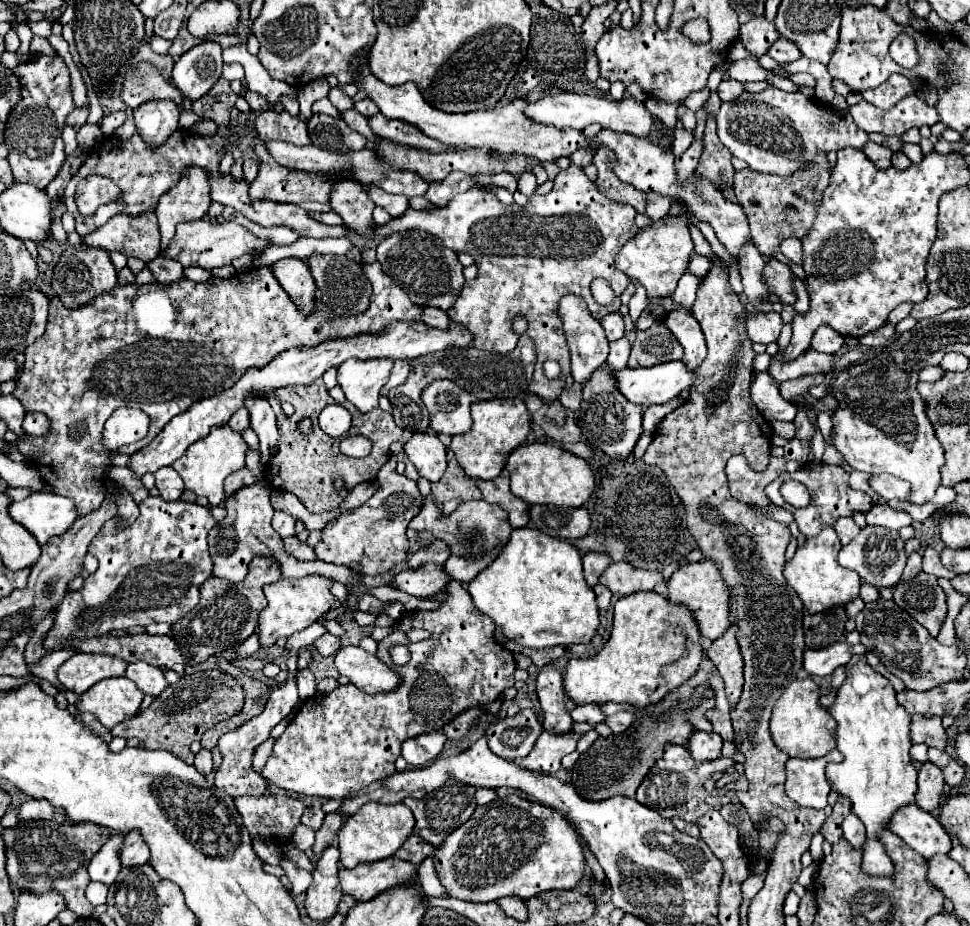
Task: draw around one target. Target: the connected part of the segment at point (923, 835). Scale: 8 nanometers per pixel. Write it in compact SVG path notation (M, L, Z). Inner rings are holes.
M906 805L906 809L898 809L890 821L890 829L896 833L906 845L918 851L922 857L932 857L936 853L948 853L952 843L940 821L920 809L918 805Z

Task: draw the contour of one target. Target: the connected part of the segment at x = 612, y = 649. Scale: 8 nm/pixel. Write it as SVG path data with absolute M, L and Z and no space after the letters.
M640 591L634 595L620 597L614 603L614 625L610 631L610 639L602 647L600 653L588 659L570 659L564 671L564 691L576 705L604 705L604 703L628 703L632 707L648 707L656 705L666 697L666 693L684 685L698 669L702 661L700 633L694 623L692 613L684 605L670 605L668 599L654 591Z

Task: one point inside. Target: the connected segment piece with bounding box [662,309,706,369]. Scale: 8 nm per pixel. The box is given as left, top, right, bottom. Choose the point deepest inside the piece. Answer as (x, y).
(682, 323)

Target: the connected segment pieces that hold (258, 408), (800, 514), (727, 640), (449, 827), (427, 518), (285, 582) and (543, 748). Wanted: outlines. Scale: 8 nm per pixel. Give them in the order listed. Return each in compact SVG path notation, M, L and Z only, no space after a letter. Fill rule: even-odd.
M248 397L246 409L250 413L250 429L260 437L260 457L266 465L276 453L278 445L278 429L276 417L266 397Z
M806 463L806 465L802 465L802 467L800 467L798 471L794 471L794 473L784 473L782 477L774 479L774 481L766 487L766 495L768 495L768 499L770 499L774 505L784 507L786 511L790 511L790 513L794 515L794 520L798 523L800 531L804 533L804 537L814 537L816 534L810 534L810 531L817 531L817 529L820 529L822 523L834 525L838 517L852 517L856 511L868 513L868 511L872 509L872 505L874 505L870 495L866 495L866 493L862 493L862 491L850 489L850 485L848 485L848 473L846 473L842 467L834 467L834 465L826 465L826 463ZM788 479L800 481L800 483L804 483L804 485L808 487L810 497L812 497L810 503L808 503L808 507L804 507L804 509L794 509L792 505L788 505L788 503L782 499L780 487L784 481L788 481Z
M730 625L728 631L714 639L710 649L706 651L706 655L710 657L710 661L714 661L716 669L720 671L724 683L726 683L726 695L730 705L734 707L740 699L742 693L742 685L744 685L744 677L742 677L742 655L738 649L738 641L736 641L736 625Z
M448 781L446 785L442 785L440 789L432 791L432 793L426 793L422 799L412 799L412 797L406 797L404 799L404 805L408 805L416 817L416 827L414 827L414 833L420 835L426 843L438 847L454 829L458 829L458 825L466 823L470 819L470 815L474 813L476 809L476 801L474 801L474 787L470 785L462 785L458 781Z
M424 499L420 513L410 521L410 529L430 531L434 537L444 539L448 543L448 547L452 549L452 555L464 555L464 557L488 553L500 541L508 541L508 537L512 533L506 511L500 509L498 505L490 505L486 501L466 501L452 515L446 517L440 511L440 507L436 507L432 501Z
M308 575L302 579L280 579L264 587L268 607L258 617L258 637L260 647L270 647L278 637L290 637L292 633L316 623L324 613L332 609L336 599L330 593L332 579L320 575Z
M542 731L542 735L538 737L534 749L530 751L528 757L518 759L514 763L522 765L524 769L530 771L540 771L540 773L556 773L562 765L562 757L576 751L576 743L582 737L582 733L564 733L564 735L554 735L554 733L546 733Z

